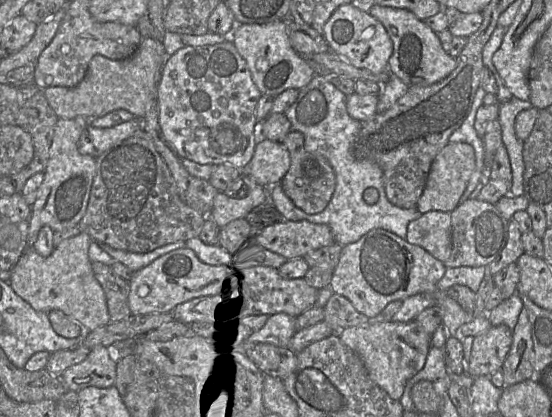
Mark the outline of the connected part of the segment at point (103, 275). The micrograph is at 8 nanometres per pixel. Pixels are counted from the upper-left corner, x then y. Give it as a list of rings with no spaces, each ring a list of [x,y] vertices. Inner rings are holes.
[[[92,262],[92,269],[104,290],[110,321],[127,318],[131,314],[128,304],[129,282],[119,276],[110,265],[102,262]]]

